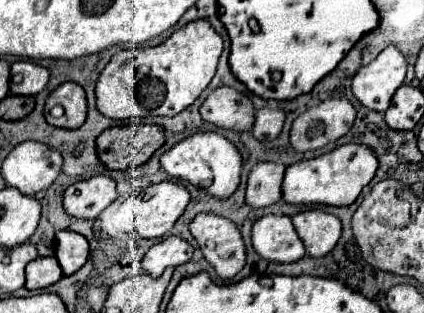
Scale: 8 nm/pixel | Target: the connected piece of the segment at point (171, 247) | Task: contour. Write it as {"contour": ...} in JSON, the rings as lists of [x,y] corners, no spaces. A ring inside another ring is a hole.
{"contour":[[[172,235],[172,237],[162,239],[154,247],[150,247],[150,251],[146,253],[142,261],[142,267],[152,277],[160,277],[166,267],[178,267],[190,261],[192,253],[194,253],[194,247],[188,241]]]}

